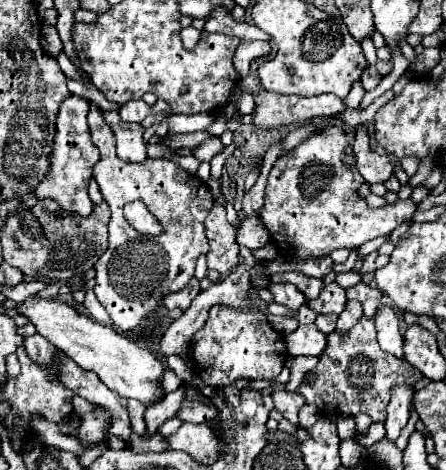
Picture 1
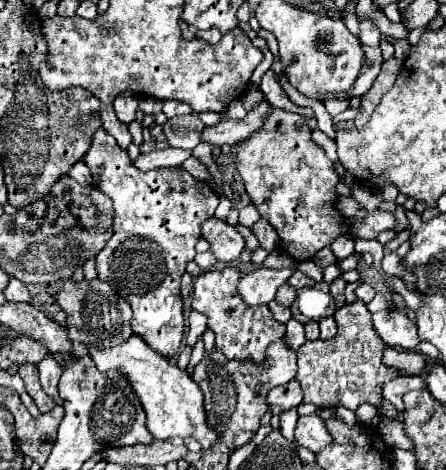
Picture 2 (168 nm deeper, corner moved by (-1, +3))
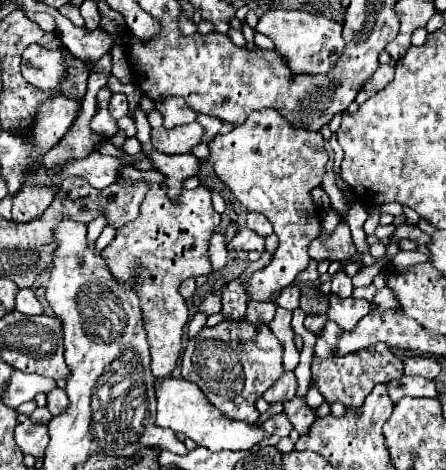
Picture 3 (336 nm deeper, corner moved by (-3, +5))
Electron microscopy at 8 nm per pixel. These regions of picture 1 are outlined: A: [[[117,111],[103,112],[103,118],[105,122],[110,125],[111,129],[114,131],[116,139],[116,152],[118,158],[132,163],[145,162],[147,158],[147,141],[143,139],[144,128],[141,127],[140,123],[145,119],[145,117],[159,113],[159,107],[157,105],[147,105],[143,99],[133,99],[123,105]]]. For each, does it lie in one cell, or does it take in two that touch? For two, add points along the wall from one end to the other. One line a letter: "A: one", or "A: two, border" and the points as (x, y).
A: two, border (118, 112), (122, 120), (139, 123)

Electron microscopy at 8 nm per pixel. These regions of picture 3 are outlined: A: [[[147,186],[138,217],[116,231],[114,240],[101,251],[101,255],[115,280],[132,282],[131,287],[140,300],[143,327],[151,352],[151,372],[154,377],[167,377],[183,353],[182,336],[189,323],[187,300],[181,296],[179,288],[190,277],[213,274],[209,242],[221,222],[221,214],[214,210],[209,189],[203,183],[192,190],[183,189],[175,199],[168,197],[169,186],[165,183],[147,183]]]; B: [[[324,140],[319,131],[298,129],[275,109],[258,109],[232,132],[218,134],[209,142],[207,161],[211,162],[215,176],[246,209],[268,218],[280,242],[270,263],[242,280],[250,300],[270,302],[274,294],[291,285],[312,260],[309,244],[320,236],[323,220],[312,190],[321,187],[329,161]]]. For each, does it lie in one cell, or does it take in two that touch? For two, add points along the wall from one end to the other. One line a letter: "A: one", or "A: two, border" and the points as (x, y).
A: one
B: one

